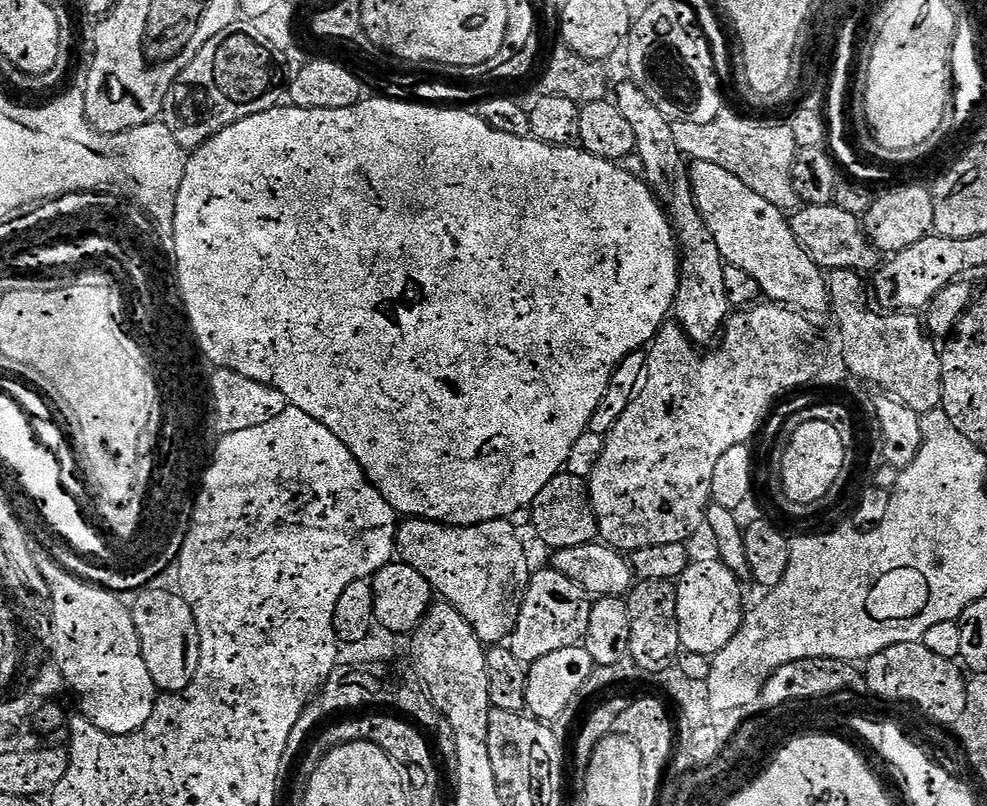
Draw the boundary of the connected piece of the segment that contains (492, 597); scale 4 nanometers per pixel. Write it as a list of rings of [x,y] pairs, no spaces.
[[[408,518],[397,527],[396,551],[399,559],[409,564],[426,578],[426,582],[447,603],[452,604],[474,630],[485,646],[503,645],[509,639],[518,622],[522,593],[528,586],[530,567],[524,544],[516,537],[511,519],[491,520],[481,524],[439,524],[433,520]]]

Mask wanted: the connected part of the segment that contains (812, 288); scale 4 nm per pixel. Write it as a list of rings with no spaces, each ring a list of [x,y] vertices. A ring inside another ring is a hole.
[[[693,160],[687,165],[687,172],[696,209],[702,214],[725,265],[733,264],[750,274],[769,301],[789,305],[805,314],[829,307],[825,273],[794,238],[789,217],[781,208],[766,202],[762,194],[754,194],[742,178],[722,170],[722,166],[714,166],[714,162]]]

